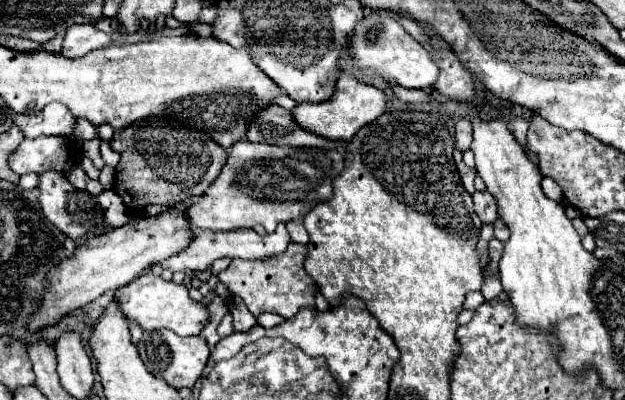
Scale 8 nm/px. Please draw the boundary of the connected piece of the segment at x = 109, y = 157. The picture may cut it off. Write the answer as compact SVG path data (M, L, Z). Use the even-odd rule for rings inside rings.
M102 141L100 144L100 153L105 164L116 168L119 163L120 155L112 150L109 142Z

